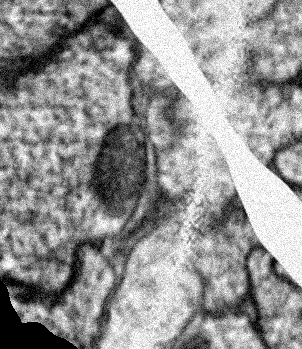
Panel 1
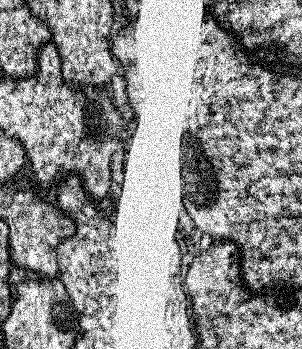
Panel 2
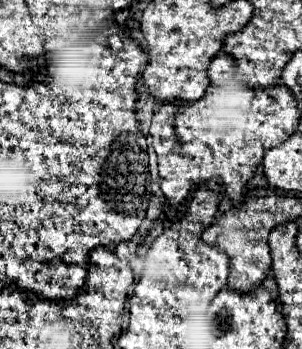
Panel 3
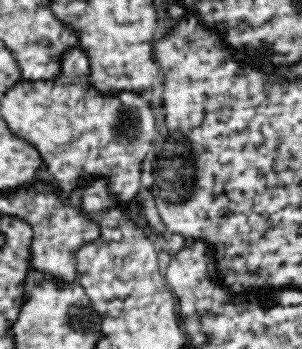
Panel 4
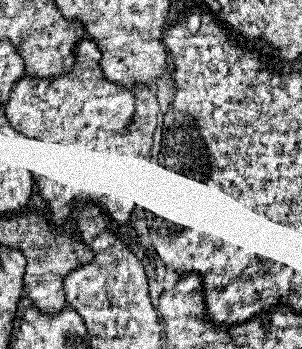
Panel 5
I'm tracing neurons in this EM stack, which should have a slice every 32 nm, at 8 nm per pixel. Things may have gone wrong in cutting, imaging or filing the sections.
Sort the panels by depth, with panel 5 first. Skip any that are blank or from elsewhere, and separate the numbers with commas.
5, 3, 1, 4, 2

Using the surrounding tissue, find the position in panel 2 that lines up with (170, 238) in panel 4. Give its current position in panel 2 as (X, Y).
(198, 241)

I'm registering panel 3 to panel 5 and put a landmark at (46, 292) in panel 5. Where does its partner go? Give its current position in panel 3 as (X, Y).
(248, 273)

